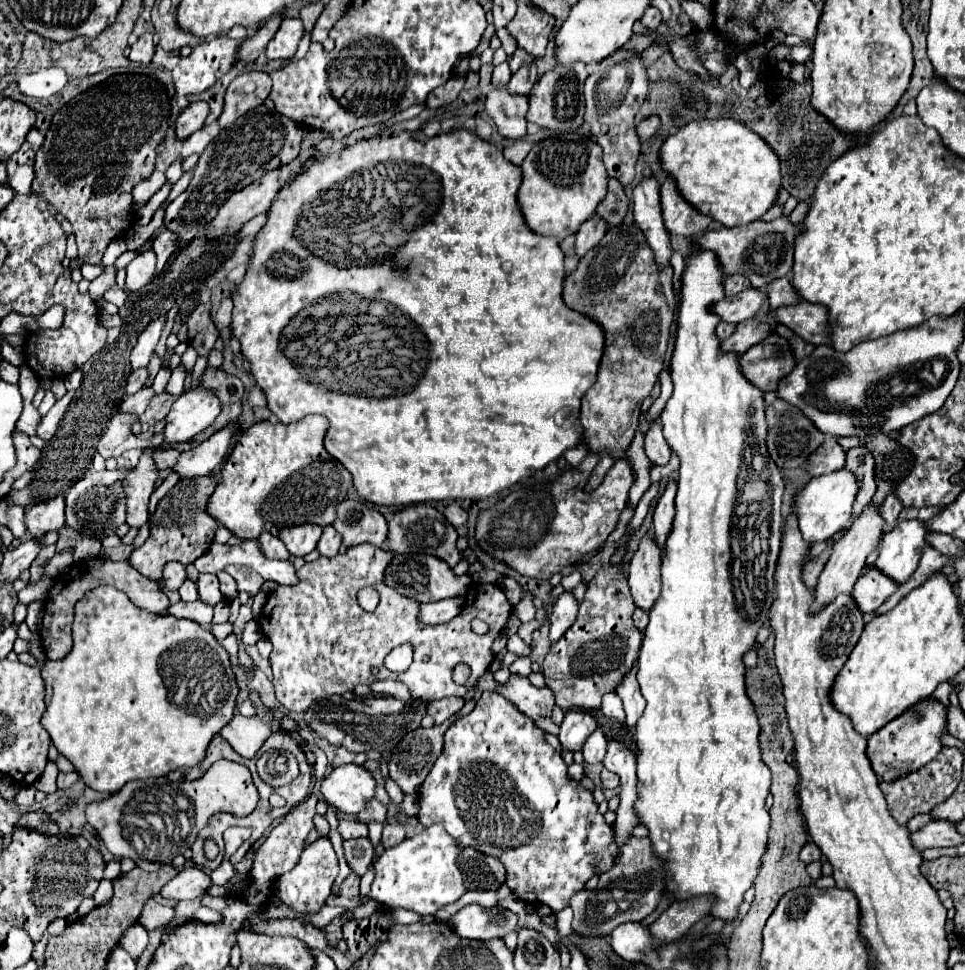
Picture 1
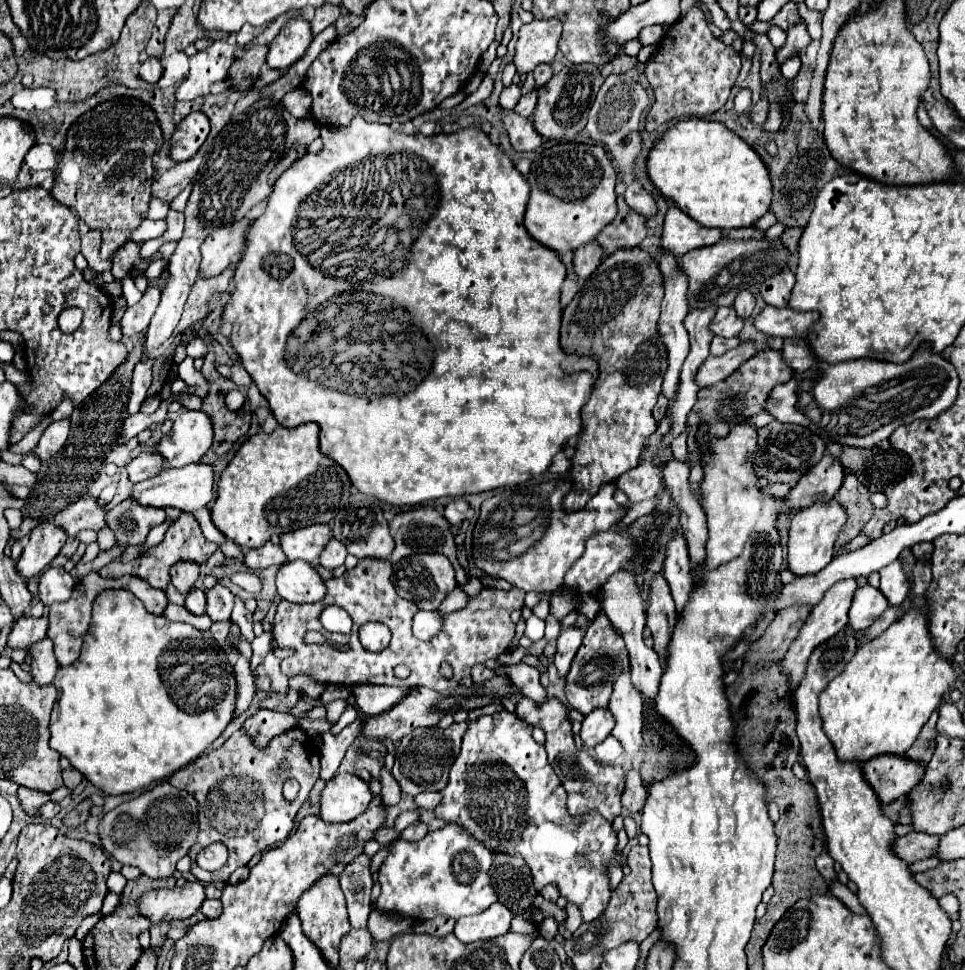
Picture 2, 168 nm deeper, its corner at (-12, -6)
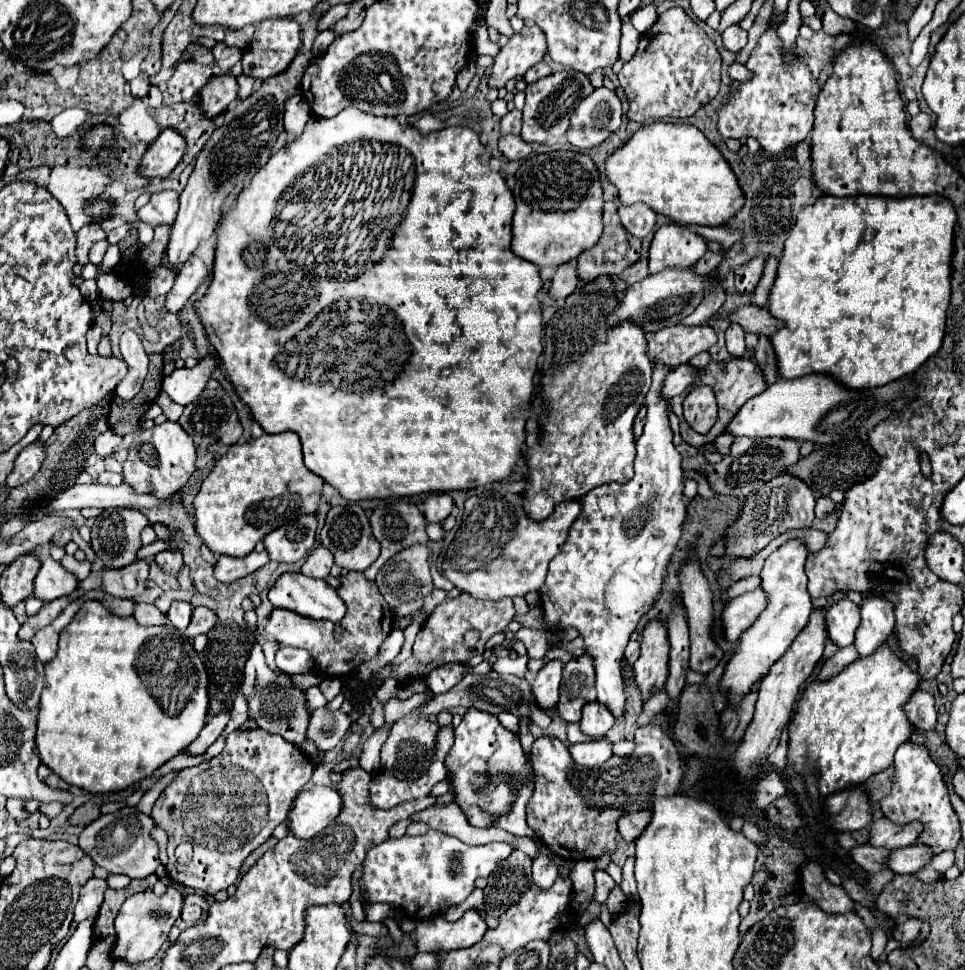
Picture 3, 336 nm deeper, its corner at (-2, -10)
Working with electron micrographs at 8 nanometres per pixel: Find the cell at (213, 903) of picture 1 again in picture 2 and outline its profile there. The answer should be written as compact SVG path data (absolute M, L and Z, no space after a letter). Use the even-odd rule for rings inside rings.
M204 899L200 911L202 911L206 917L216 919L216 917L222 913L222 903L220 903L220 899Z

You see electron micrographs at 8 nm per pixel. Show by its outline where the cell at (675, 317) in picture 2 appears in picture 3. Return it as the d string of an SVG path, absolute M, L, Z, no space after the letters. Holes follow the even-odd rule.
M654 363L652 387L646 395L648 417L646 417L644 433L636 441L634 477L624 485L608 483L604 487L596 487L596 491L590 491L588 495L582 497L582 503L584 503L582 515L570 527L564 549L552 559L548 567L546 583L540 589L542 611L544 611L544 619L548 627L554 627L560 631L568 627L576 627L580 635L584 637L586 651L594 657L594 665L596 665L598 701L612 711L614 719L624 717L626 695L624 695L624 679L622 679L622 661L624 661L626 643L630 639L630 633L636 629L640 617L652 607L652 603L656 601L660 593L666 567L682 535L682 523L686 519L686 501L682 499L684 487L682 487L680 453L676 451L672 443L672 437L674 437L670 427L672 407L670 407L670 399L664 399L664 395L660 395L660 383L664 383L666 373L668 373L668 367L660 367L660 363Z

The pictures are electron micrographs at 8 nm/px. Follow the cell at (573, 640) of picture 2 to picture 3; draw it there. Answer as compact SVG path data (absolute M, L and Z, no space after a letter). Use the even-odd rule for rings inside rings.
M560 659L546 661L532 683L532 693L542 709L550 709L558 703L558 685L560 685L562 665L564 663Z

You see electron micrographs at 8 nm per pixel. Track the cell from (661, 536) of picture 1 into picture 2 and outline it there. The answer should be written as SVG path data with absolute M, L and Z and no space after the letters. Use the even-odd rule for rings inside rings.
M680 531L668 543L666 561L664 561L664 579L670 585L672 599L676 603L676 613L682 615L688 597L694 589L692 575L690 575L690 559L686 555L686 539L682 539Z

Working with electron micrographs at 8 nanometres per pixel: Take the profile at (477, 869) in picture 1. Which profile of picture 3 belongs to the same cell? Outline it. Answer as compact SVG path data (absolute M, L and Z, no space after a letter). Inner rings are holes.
M512 851L512 857L508 857L504 863L500 863L500 867L496 867L496 871L492 871L492 875L488 875L488 885L484 887L484 907L488 915L500 917L508 907L512 907L512 903L520 901L520 895L524 895L532 883L530 867L530 857L526 853Z

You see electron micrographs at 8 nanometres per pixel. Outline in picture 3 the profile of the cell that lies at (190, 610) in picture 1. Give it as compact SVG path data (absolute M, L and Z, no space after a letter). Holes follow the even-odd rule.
M138 603L134 609L134 617L142 625L166 625L168 623L166 613L162 613L156 605L148 605L148 603Z

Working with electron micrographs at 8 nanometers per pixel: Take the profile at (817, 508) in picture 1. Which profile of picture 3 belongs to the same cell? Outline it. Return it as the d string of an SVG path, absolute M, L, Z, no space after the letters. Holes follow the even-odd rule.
M790 539L784 545L780 545L766 559L764 569L760 571L760 577L762 577L762 589L768 593L770 605L766 611L762 611L758 621L742 633L740 645L738 645L736 653L732 655L728 667L724 671L720 687L728 693L730 703L738 705L742 695L746 695L750 691L750 687L760 677L766 675L770 665L786 653L786 649L796 639L796 635L806 627L810 611L812 611L810 595L806 591L808 577L804 571L804 563L808 559L808 553L810 551L808 551L804 539Z

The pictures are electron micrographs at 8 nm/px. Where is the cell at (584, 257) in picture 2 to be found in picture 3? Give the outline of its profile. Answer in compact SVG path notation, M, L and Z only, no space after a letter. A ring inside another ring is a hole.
M568 261L564 265L558 265L554 277L552 277L552 285L550 285L550 295L556 301L566 299L578 285L578 277L576 277L576 263Z

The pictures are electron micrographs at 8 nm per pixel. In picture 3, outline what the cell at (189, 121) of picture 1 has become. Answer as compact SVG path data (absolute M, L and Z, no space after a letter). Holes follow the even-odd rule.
M168 127L144 153L140 163L140 173L146 177L164 179L182 161L184 151L186 151L186 139L178 131L172 131L172 127Z

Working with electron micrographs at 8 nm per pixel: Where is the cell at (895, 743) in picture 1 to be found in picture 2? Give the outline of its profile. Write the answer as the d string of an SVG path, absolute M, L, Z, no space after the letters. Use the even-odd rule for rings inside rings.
M878 755L866 761L862 771L882 805L896 801L900 795L908 795L924 775L924 767L918 761L910 761L902 755Z

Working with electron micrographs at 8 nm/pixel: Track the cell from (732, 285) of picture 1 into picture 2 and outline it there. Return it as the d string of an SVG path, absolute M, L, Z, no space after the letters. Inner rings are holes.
M740 291L738 299L734 301L734 309L736 309L738 317L748 319L750 313L754 311L754 295L750 291Z

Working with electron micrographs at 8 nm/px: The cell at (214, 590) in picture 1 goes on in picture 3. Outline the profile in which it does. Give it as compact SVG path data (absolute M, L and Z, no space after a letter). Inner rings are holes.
M204 605L194 607L194 611L192 611L192 621L190 621L190 625L186 627L184 635L186 635L188 639L194 639L196 635L210 631L216 623L218 623L218 615L216 615L214 609L204 607Z

